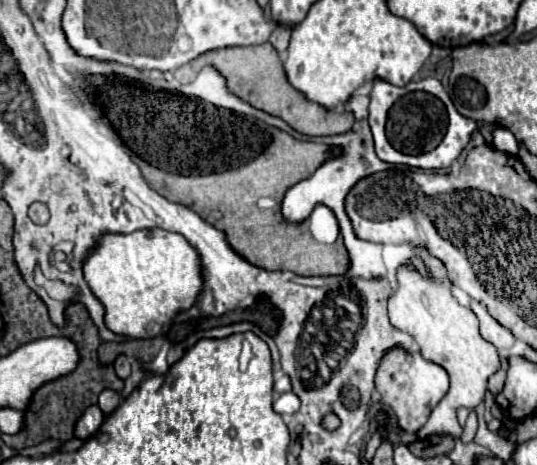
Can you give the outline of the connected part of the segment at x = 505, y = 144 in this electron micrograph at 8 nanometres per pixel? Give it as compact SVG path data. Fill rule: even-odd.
M498 127L498 129L494 129L492 133L494 133L494 141L500 141L500 149L502 149L504 153L510 153L510 155L516 155L516 153L518 153L518 141L516 141L516 137L512 135L512 131Z

